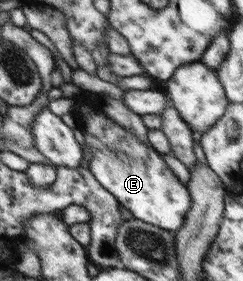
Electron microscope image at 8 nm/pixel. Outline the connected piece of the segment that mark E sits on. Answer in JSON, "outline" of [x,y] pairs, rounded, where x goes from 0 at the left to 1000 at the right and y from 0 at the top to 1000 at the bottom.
{"outline":[[[354,327],[300,349],[313,363],[300,406],[354,520],[379,541],[366,612],[494,730],[543,758],[551,779],[675,819],[728,822],[761,794],[761,769],[790,733],[770,662],[733,641],[642,534],[584,512],[568,488],[432,409],[416,388],[420,352],[403,335]]]}

